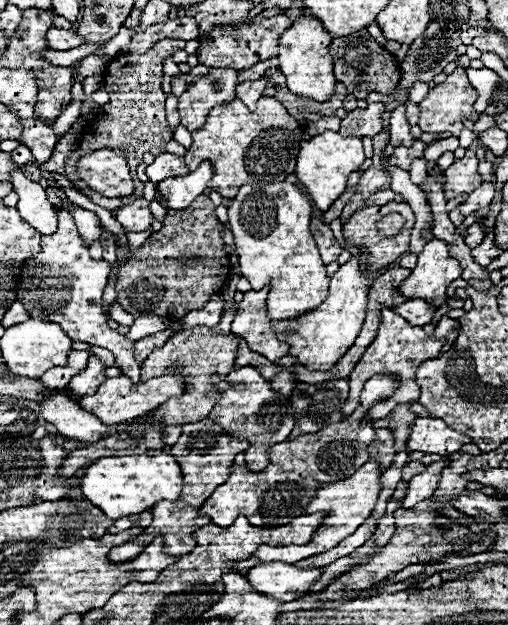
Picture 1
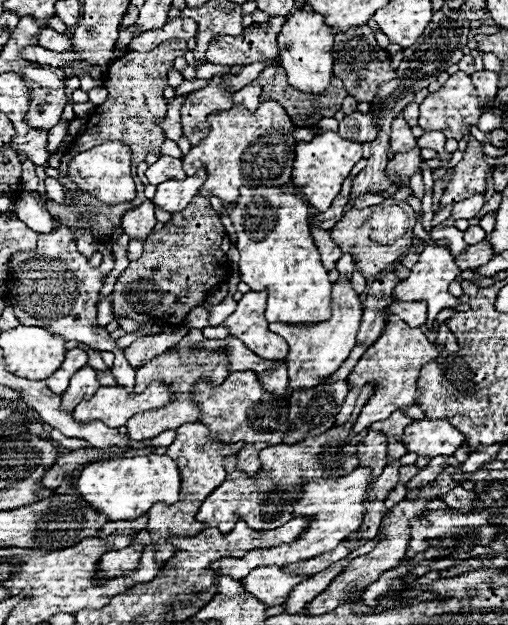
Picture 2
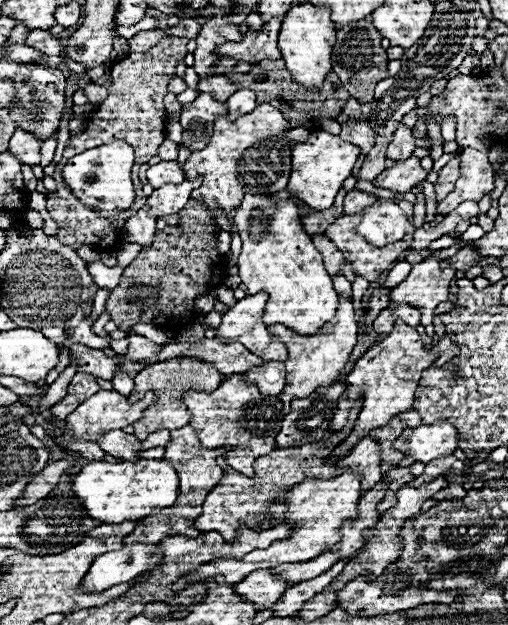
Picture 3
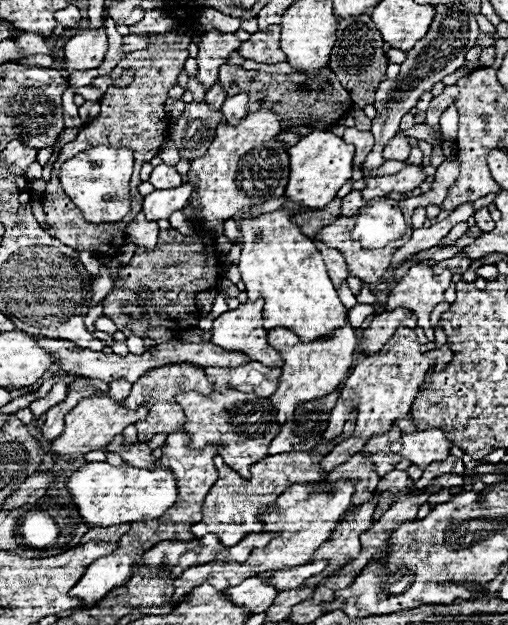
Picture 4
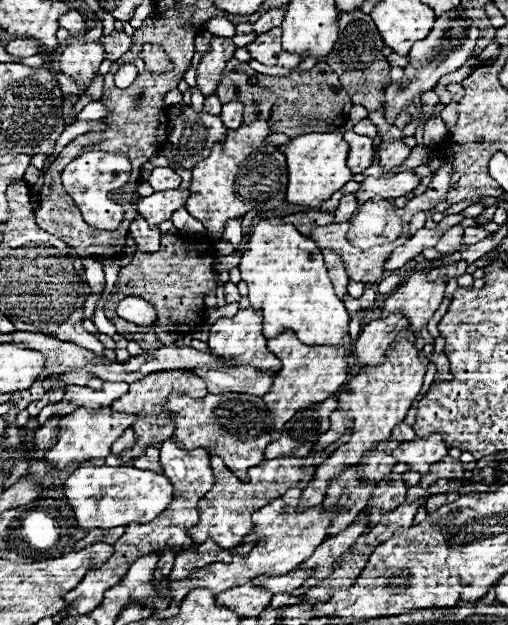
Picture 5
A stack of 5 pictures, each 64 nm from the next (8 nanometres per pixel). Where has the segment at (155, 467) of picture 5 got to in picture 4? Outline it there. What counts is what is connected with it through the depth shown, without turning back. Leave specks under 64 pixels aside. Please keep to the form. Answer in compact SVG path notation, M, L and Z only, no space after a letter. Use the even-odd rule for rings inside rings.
M134 442L134 444L130 444L130 446L122 446L122 444L120 444L118 454L120 454L120 458L122 458L126 464L136 464L136 466L140 466L140 468L146 468L148 464L154 462L152 450L150 450L144 442Z

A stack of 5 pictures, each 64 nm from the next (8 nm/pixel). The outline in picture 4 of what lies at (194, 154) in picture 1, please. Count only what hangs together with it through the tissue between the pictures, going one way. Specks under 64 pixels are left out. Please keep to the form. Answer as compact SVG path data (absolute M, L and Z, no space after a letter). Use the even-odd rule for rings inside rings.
M272 110L246 114L238 126L220 122L208 152L190 162L188 182L196 184L190 206L202 214L204 224L212 234L220 236L222 222L236 216L238 210L284 194L288 184L290 158L286 144L274 140L280 132L282 124Z

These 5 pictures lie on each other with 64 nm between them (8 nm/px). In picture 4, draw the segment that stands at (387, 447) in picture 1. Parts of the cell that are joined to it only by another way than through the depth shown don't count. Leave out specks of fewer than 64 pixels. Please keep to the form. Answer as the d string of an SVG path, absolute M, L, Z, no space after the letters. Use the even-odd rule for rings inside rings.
M366 450L356 452L348 462L337 466L333 472L328 474L327 481L336 481L340 478L356 480L356 496L352 498L352 506L364 504L372 498L376 486L378 486L378 474L374 472L372 460L368 458Z

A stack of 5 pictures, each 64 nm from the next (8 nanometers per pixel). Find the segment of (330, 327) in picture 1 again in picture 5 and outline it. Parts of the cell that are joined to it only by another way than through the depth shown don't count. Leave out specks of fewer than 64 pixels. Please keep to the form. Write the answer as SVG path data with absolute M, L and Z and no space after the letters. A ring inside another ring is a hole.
M286 330L276 338L268 340L268 348L282 360L282 370L278 372L268 396L264 396L264 402L268 404L268 410L272 410L276 420L272 440L280 438L280 430L300 408L308 408L310 404L318 404L320 400L326 400L328 396L340 392L342 384L348 380L346 354L350 352L352 344L354 342L350 334L346 334L340 346L304 346L302 342L298 342L292 330Z

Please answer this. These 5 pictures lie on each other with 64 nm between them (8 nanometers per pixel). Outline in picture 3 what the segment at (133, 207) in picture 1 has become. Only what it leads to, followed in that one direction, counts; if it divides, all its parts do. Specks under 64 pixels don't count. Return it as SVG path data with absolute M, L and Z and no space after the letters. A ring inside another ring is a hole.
M148 206L138 210L134 216L130 216L124 224L124 236L128 242L136 242L142 246L152 244L154 232L156 232L156 218L148 214Z

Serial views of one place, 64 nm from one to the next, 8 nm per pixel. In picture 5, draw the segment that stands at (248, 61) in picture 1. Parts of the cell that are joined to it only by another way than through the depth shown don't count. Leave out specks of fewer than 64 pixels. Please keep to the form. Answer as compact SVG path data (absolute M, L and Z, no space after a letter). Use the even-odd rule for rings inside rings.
M276 26L270 32L264 32L260 36L256 36L250 44L246 44L246 50L250 52L250 56L266 66L286 66L286 68L294 68L296 64L300 64L300 56L292 56L290 52L282 50L280 44L280 36L282 30Z

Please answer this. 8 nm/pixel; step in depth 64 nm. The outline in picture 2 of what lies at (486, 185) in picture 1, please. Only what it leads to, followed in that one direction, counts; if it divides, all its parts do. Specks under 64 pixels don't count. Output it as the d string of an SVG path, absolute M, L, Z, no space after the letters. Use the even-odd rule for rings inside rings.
M482 192L482 194L474 194L472 198L462 200L460 204L456 204L456 206L452 208L452 214L450 214L450 218L446 220L446 224L454 224L454 220L458 220L458 218L466 218L466 220L474 218L474 216L480 212L480 208L484 206L484 200L486 200L486 194L484 194L484 192Z

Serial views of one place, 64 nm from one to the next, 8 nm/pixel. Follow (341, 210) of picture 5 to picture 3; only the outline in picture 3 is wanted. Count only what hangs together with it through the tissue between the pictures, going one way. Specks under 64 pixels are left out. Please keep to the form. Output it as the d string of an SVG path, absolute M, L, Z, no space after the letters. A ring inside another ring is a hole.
M352 190L344 198L344 212L362 212L366 206L372 206L378 198L360 190Z

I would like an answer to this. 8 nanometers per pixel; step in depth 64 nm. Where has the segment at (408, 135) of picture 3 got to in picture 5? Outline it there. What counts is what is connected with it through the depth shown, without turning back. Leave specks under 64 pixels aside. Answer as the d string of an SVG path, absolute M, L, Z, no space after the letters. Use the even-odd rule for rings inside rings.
M394 140L394 142L382 142L378 152L380 152L380 166L394 168L394 166L400 166L408 158L410 148L402 140Z

